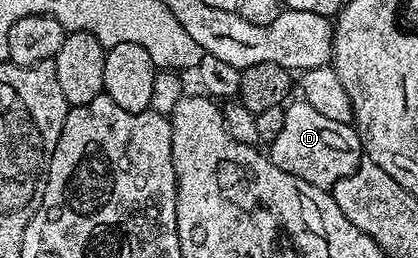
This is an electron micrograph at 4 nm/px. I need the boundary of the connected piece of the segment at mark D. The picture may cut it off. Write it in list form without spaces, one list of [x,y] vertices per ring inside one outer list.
[[[302,97],[288,102],[285,107],[285,125],[281,133],[269,144],[269,158],[277,169],[285,173],[295,175],[301,181],[309,181],[309,185],[317,185],[324,189],[330,189],[335,186],[341,177],[349,177],[359,168],[361,160],[364,158],[363,142],[359,140],[358,130],[351,123],[342,123],[341,121],[332,121],[331,118],[317,113],[313,105],[309,105]]]

